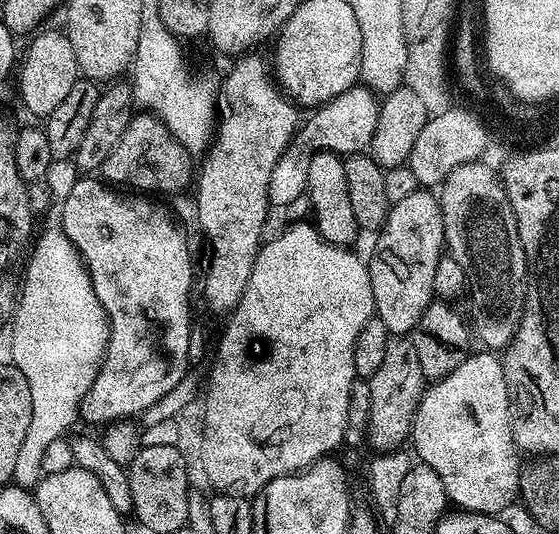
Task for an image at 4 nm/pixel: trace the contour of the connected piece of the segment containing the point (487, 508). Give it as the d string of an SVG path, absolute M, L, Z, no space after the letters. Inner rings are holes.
M469 353L468 359L450 376L439 378L425 389L420 406L412 421L410 435L411 445L416 445L416 454L421 463L434 472L442 480L448 493L449 503L453 507L478 512L479 514L503 515L504 509L513 501L517 501L520 492L520 471L522 469L521 451L516 449L516 441L512 435L512 417L510 416L510 400L506 388L504 363L495 353Z

